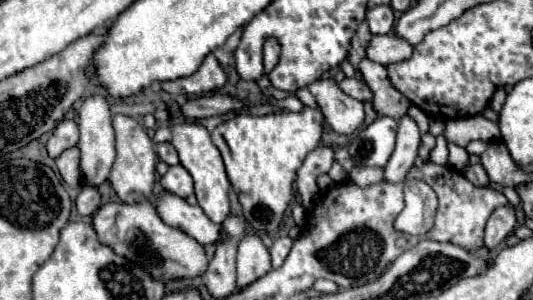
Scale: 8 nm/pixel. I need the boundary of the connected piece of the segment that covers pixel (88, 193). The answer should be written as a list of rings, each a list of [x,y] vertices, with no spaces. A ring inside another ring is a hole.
[[[84,185],[84,189],[80,191],[78,199],[76,199],[76,207],[78,207],[78,213],[80,215],[92,215],[98,207],[100,207],[100,191],[96,187],[88,187]]]

